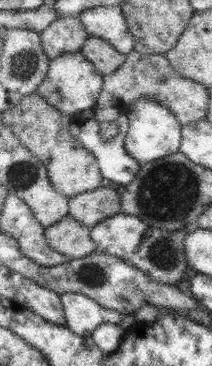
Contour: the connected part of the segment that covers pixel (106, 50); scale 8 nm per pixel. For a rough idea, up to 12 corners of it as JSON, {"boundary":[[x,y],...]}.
{"boundary":[[87,38],[80,52],[102,75],[125,62],[108,41]]}

